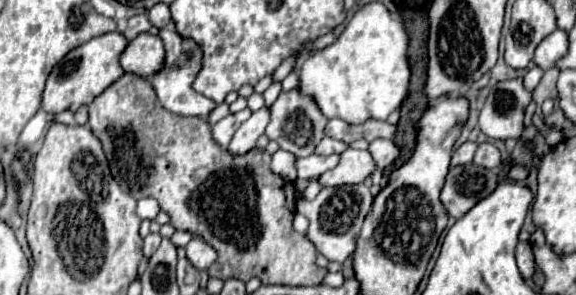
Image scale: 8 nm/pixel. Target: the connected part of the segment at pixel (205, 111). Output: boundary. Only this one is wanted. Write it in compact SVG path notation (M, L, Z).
M163 27L159 31L159 37L163 39L163 45L165 45L165 61L163 61L161 69L151 75L151 83L153 83L153 89L157 93L157 99L159 99L161 107L165 107L167 111L177 113L177 115L195 115L195 117L207 119L209 113L217 107L217 103L211 101L209 97L197 93L191 87L197 73L201 71L203 49L193 39L181 37L173 27Z

